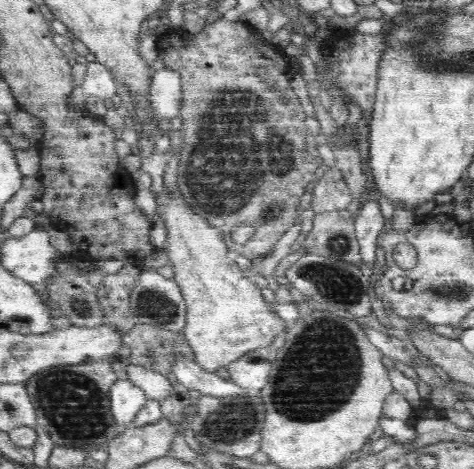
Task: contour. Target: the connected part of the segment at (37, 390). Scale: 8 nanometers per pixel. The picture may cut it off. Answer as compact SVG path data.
M113 356L103 362L88 362L80 369L70 368L62 372L59 366L53 366L32 375L24 383L37 415L37 423L50 436L54 446L79 448L91 453L107 449L108 442L124 430L124 425L116 423L112 415L108 390L114 384L118 365L120 359Z

